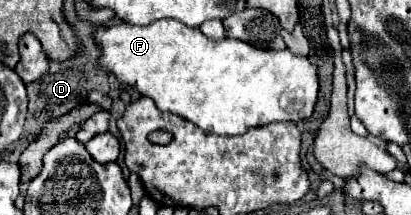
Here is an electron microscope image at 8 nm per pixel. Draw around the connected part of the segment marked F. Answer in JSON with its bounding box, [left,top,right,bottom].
[95,20,319,134]

